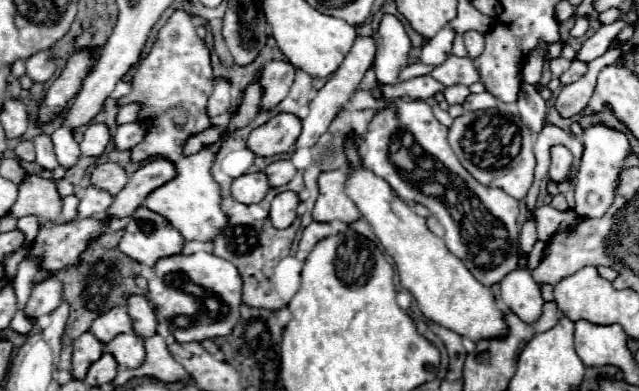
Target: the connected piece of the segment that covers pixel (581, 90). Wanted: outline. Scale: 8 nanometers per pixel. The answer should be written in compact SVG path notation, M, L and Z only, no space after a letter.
M618 46L610 48L604 56L588 62L588 72L578 82L572 82L572 84L568 84L568 86L562 88L562 92L560 92L558 100L556 100L556 108L558 108L558 112L564 118L576 116L588 104L588 100L590 100L590 96L594 92L594 84L596 84L596 78L600 74L600 70L604 66L614 64L616 58L618 58L618 54L620 54Z

